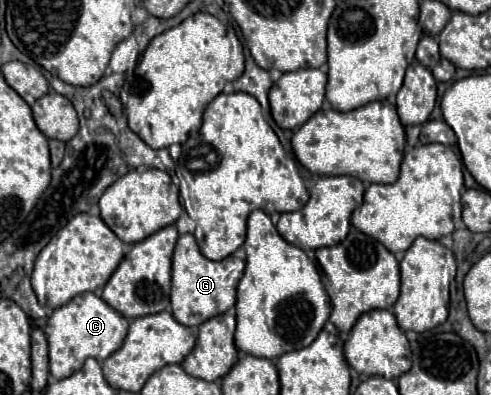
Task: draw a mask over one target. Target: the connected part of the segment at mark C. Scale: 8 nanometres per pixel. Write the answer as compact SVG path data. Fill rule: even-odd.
M85 292L75 296L65 306L59 306L53 310L53 314L47 320L45 336L49 342L49 370L53 378L67 378L73 372L77 372L85 358L95 358L103 362L113 352L117 352L127 336L129 320L119 314L115 308L111 308L103 298L95 296L93 292Z

